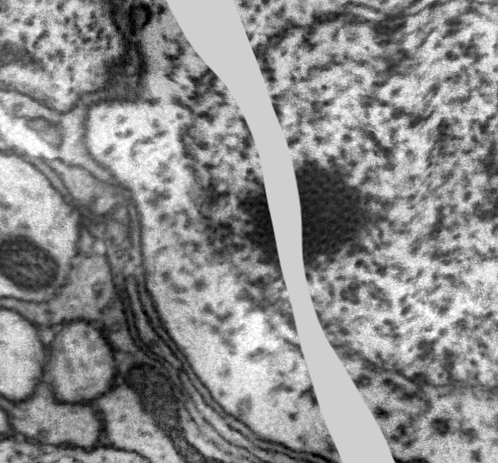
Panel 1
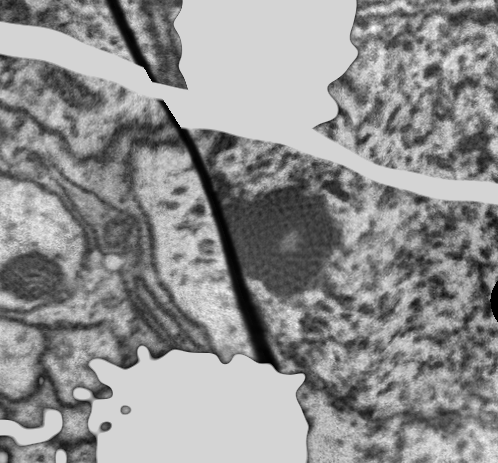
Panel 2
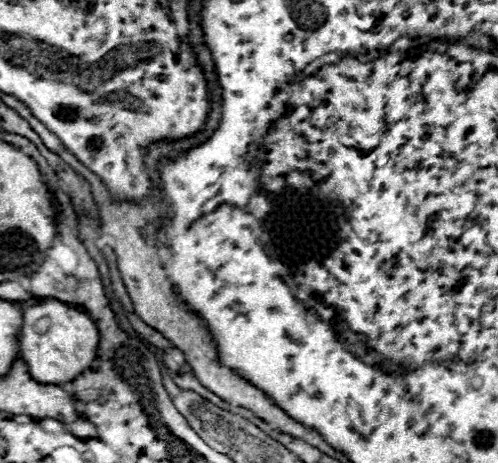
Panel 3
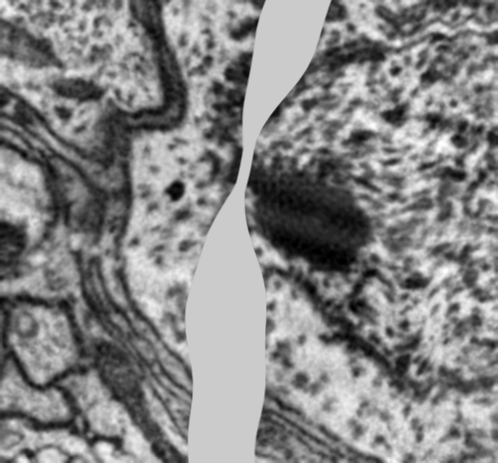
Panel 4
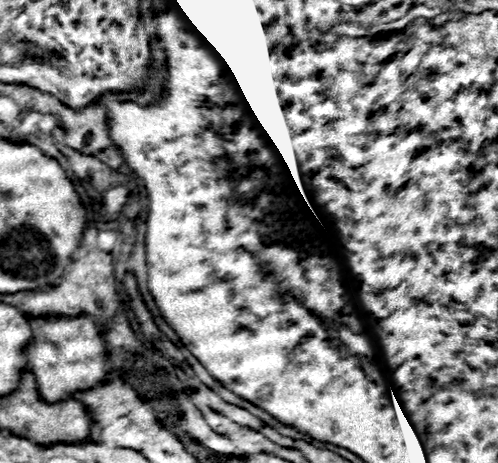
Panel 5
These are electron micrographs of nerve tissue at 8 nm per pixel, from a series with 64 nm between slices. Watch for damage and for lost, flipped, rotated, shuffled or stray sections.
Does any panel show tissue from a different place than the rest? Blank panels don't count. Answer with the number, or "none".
none

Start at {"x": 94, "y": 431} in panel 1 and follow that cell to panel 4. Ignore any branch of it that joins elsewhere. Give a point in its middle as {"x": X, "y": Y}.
{"x": 13, "y": 393}

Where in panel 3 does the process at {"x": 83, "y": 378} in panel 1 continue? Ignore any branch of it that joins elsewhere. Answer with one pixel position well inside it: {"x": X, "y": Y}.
{"x": 60, "y": 356}

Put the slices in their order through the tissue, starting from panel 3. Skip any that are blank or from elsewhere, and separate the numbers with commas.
3, 4, 2, 5, 1

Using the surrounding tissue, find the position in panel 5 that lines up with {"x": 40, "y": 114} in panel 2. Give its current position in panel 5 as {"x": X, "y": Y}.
{"x": 36, "y": 88}

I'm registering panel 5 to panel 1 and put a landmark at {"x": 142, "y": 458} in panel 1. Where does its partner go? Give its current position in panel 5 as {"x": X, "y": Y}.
{"x": 144, "y": 455}

